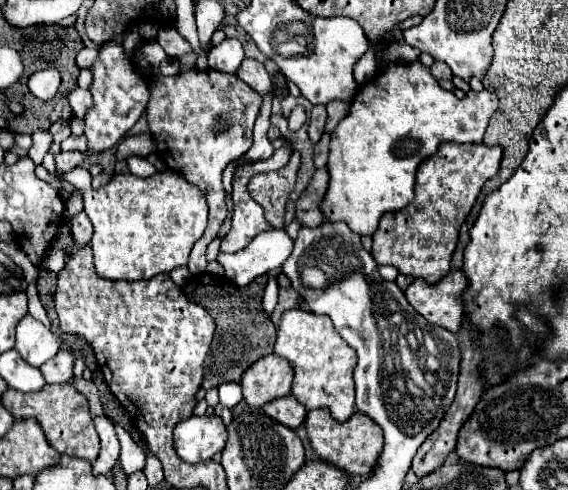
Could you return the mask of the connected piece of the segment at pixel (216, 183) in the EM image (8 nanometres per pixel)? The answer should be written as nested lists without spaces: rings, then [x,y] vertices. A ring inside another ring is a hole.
[[[192,70],[176,76],[156,76],[150,86],[146,116],[158,154],[168,168],[196,184],[210,206],[208,228],[190,254],[188,270],[192,274],[206,272],[204,250],[218,236],[226,218],[222,172],[228,162],[244,156],[252,146],[252,128],[258,118],[260,104],[262,98],[254,88],[242,82],[236,74],[222,74],[218,70]]]

